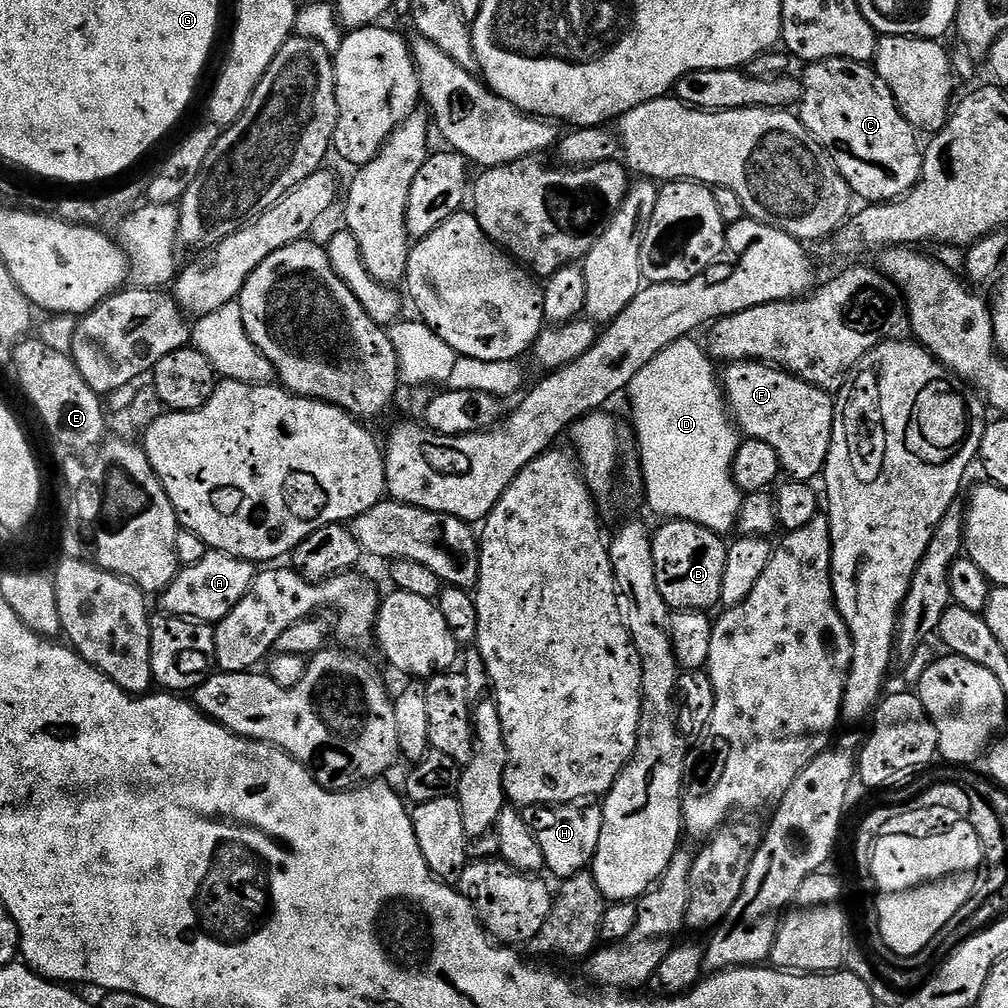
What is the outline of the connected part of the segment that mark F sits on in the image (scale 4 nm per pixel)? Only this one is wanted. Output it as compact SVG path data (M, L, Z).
M737 360L729 363L722 372L722 391L726 397L728 411L739 431L749 440L761 440L778 454L781 469L791 479L812 482L823 473L824 463L830 450L832 431L834 430L833 397L820 388L800 380L787 370L781 370L770 364L761 364L759 360Z

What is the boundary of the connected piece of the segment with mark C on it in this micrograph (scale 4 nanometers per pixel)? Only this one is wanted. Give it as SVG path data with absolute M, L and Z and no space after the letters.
M830 58L829 60L814 60L807 65L808 68L802 75L802 91L800 93L800 102L798 105L798 115L800 120L806 126L806 130L816 139L816 143L824 150L825 156L831 160L832 164L842 174L842 178L848 183L848 188L853 197L864 199L864 202L874 204L883 204L885 200L896 200L899 196L904 196L913 188L920 180L920 171L922 170L922 144L916 141L918 137L917 129L912 127L910 122L906 122L906 118L898 110L894 94L890 90L890 86L886 86L886 82L882 82L882 78L877 74L875 67L868 64L859 64L853 60L843 60L842 58Z

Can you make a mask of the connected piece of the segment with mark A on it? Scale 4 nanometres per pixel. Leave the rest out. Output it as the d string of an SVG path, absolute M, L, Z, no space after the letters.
M209 550L206 558L202 558L202 562L185 564L181 567L174 578L174 582L170 582L170 586L165 588L159 597L159 600L161 599L160 604L164 607L161 609L169 616L195 618L201 622L218 622L222 618L226 618L226 614L230 610L234 610L234 606L238 606L238 602L242 602L242 598L246 598L257 571L257 565L251 560L239 560L237 556Z

